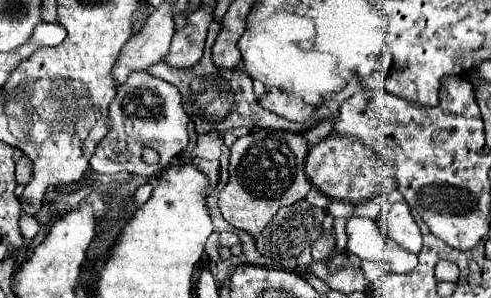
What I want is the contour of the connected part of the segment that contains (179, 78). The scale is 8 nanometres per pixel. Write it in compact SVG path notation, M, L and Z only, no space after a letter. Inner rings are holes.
M212 23L208 29L208 39L206 39L206 51L204 57L188 69L176 69L176 67L168 67L168 63L160 61L152 67L148 67L148 71L168 83L172 83L174 87L178 87L178 91L182 93L182 101L186 103L186 113L190 119L194 119L196 123L196 133L210 133L210 131L226 131L226 129L236 129L236 127L248 127L250 129L250 121L262 129L282 129L282 131L298 131L298 123L292 123L276 113L264 111L256 97L254 97L254 89L252 89L252 79L246 73L236 71L224 71L214 67L212 57L210 57L210 49L216 41L216 35L220 31L218 23Z

